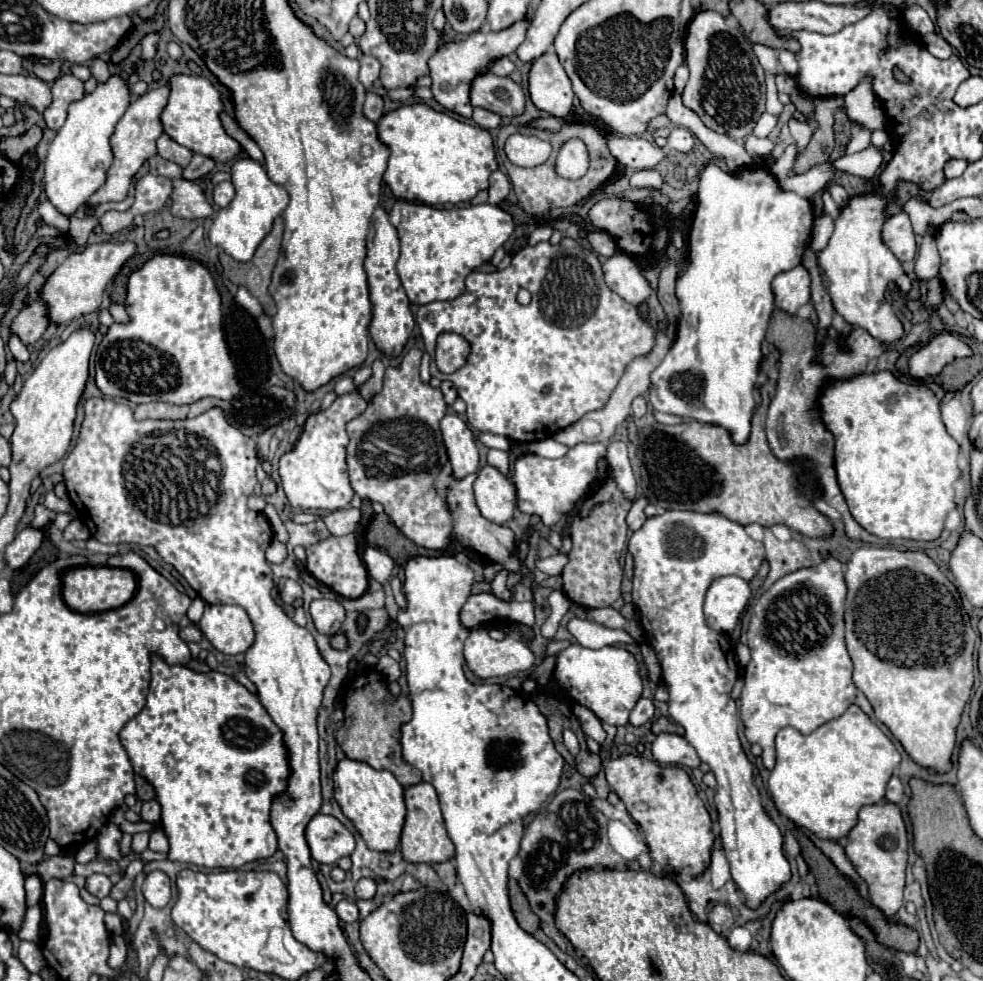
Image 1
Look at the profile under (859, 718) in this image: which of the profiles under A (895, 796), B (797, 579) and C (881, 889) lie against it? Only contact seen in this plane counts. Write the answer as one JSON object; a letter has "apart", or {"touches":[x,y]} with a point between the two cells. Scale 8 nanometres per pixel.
{"A":{"touches":[886,786]},"B":{"touches":[801,733]},"C":{"touches":[858,813]}}

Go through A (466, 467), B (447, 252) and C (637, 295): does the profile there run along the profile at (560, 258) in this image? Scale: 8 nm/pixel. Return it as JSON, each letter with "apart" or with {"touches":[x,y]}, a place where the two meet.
{"A":{"touches":[469,424]},"B":{"touches":[453,298]},"C":{"touches":[613,290]}}

